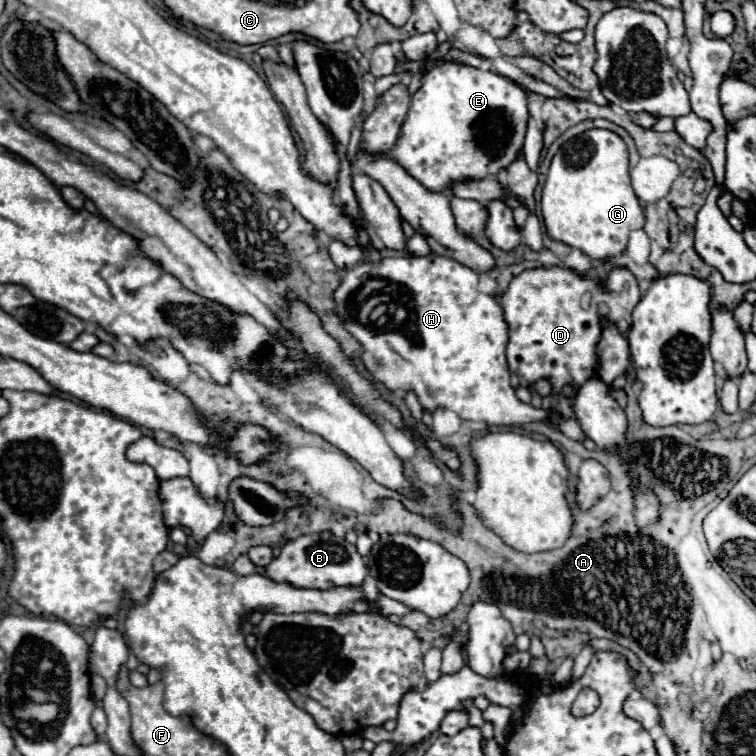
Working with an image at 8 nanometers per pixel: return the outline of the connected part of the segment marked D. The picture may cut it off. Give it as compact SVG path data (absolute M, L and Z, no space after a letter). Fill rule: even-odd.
M556 266L524 270L510 282L502 298L498 298L508 324L510 340L506 346L506 358L510 372L520 378L522 386L548 378L554 392L560 392L560 388L568 382L578 388L594 376L596 370L596 344L600 340L598 322L602 314L612 322L630 322L638 300L640 288L628 270L612 270L602 290L596 288L594 280L584 280L568 268ZM602 306L606 308L604 312Z

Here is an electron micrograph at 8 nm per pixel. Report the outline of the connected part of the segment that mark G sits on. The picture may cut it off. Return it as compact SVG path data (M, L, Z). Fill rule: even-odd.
M594 128L564 142L552 158L552 166L542 190L542 216L548 236L582 250L586 256L594 260L604 260L622 254L630 232L644 226L644 212L630 184L628 150L624 140L610 130Z

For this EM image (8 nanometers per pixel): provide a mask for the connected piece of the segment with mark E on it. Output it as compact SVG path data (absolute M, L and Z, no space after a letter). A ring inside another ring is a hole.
M446 60L444 64L434 66L424 74L422 88L412 96L412 104L402 124L402 138L396 144L394 158L428 190L444 192L452 180L496 176L500 170L508 168L508 164L518 156L524 144L526 122L528 98L522 86L488 70Z

